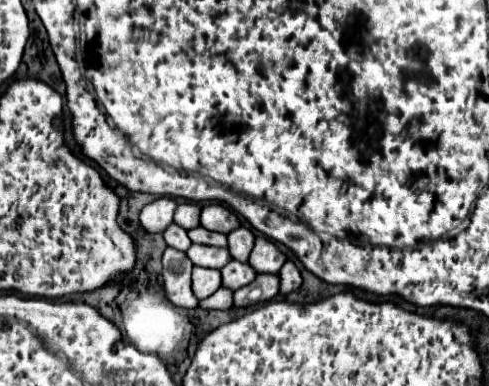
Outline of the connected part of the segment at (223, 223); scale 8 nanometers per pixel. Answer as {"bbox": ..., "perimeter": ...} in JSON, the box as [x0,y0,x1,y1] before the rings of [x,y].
{"bbox":[201,205,239,233],"perimeter":[[[205,205],[201,209],[201,227],[217,233],[231,233],[239,227],[239,219],[233,211],[223,205]]]}

